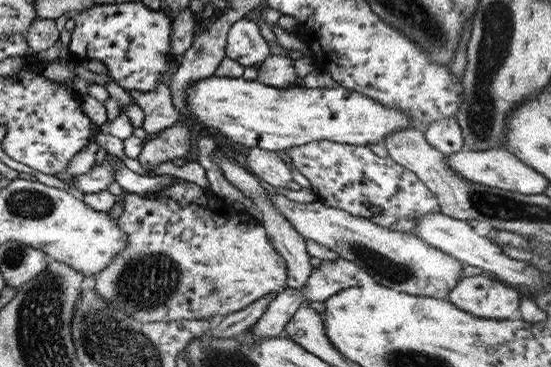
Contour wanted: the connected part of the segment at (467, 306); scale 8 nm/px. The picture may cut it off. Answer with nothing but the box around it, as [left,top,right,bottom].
[446,274,520,320]

